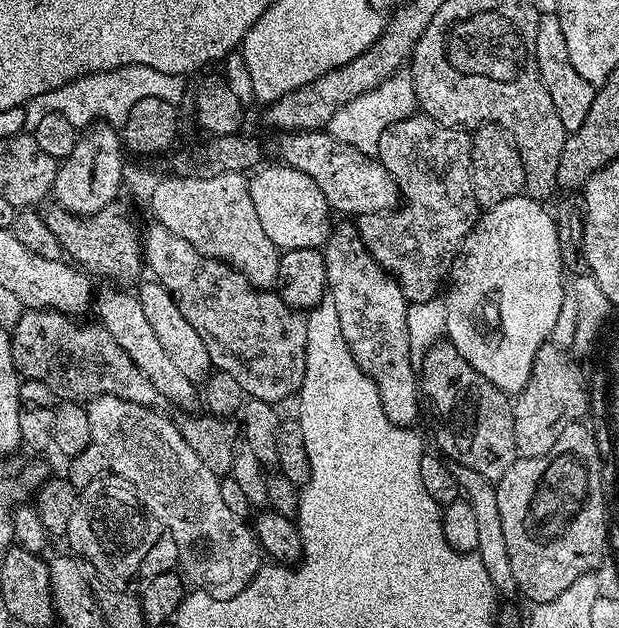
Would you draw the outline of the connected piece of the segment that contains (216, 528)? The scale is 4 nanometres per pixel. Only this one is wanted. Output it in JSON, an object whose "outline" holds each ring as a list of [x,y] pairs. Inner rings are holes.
{"outline":[[[109,393],[91,398],[86,405],[90,415],[90,431],[92,440],[108,456],[108,468],[115,476],[126,479],[136,490],[145,513],[158,523],[162,523],[174,535],[176,556],[183,576],[193,581],[195,588],[201,593],[209,593],[211,597],[233,597],[238,595],[252,582],[254,575],[262,568],[262,550],[249,522],[236,517],[225,506],[219,491],[221,478],[213,473],[190,447],[180,434],[177,422],[167,421],[155,408],[130,403],[121,397]]]}

